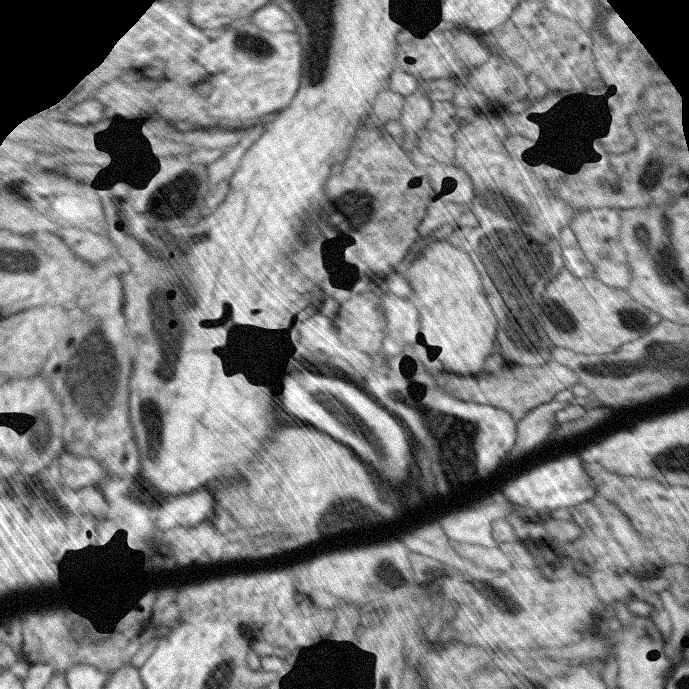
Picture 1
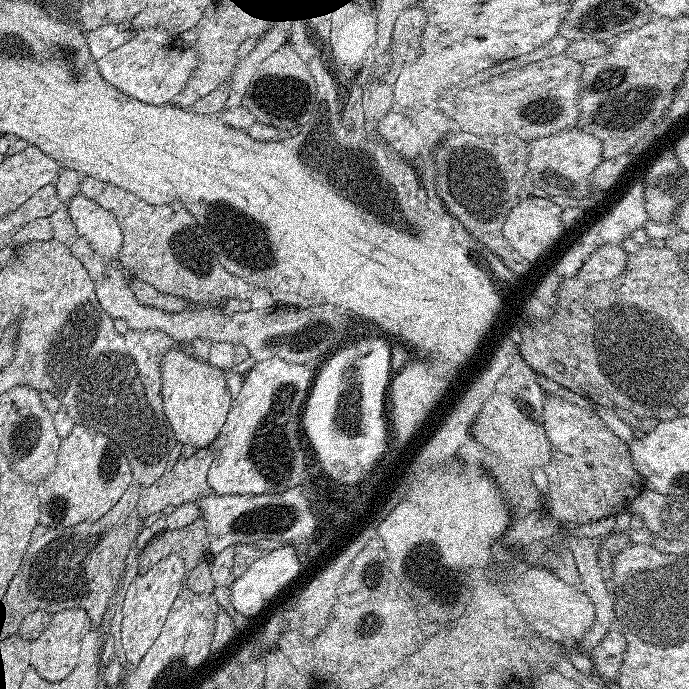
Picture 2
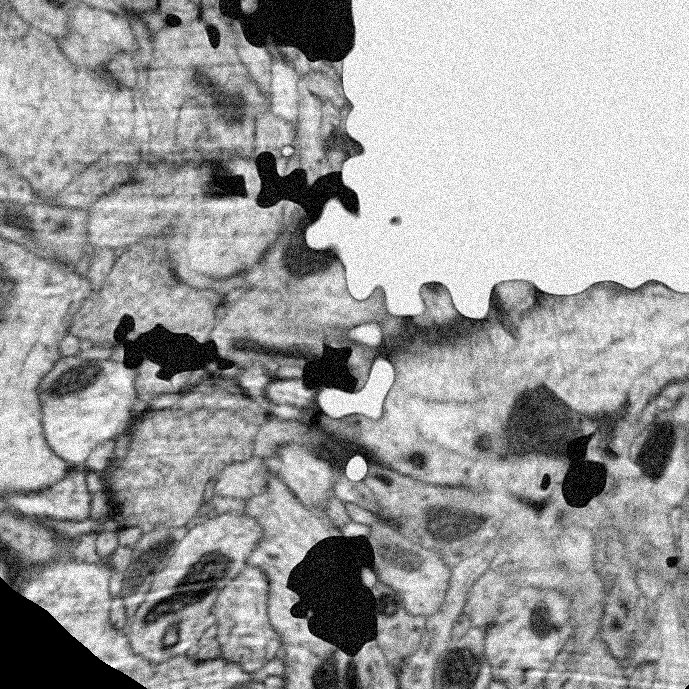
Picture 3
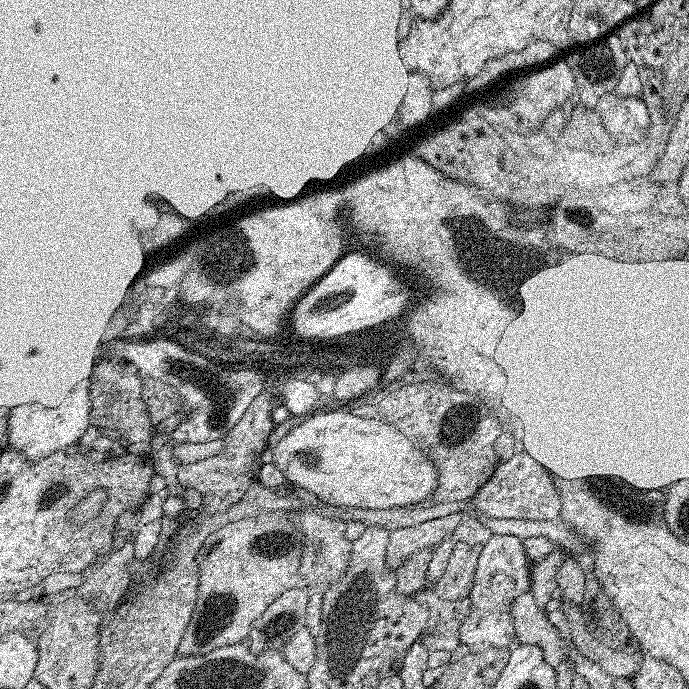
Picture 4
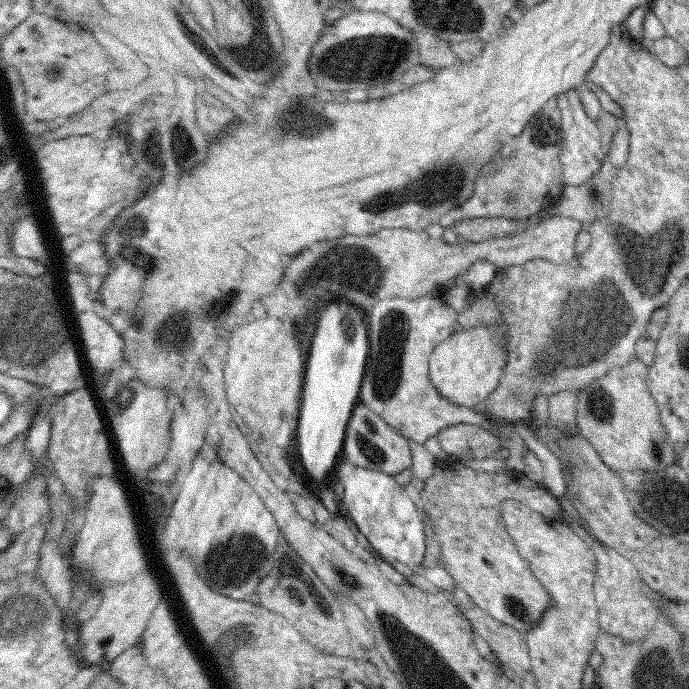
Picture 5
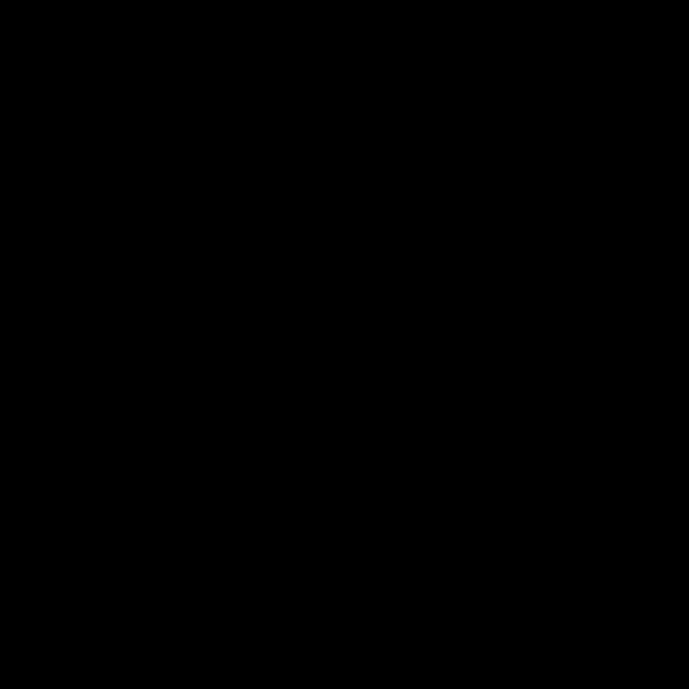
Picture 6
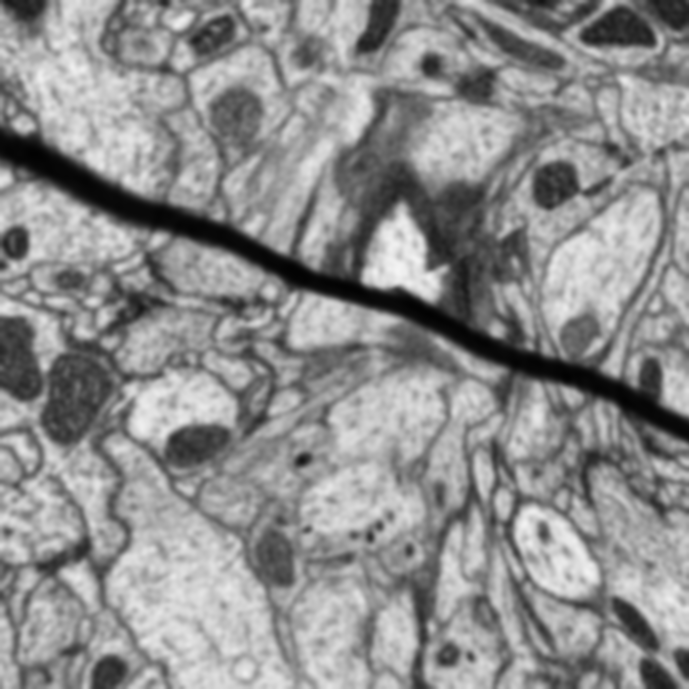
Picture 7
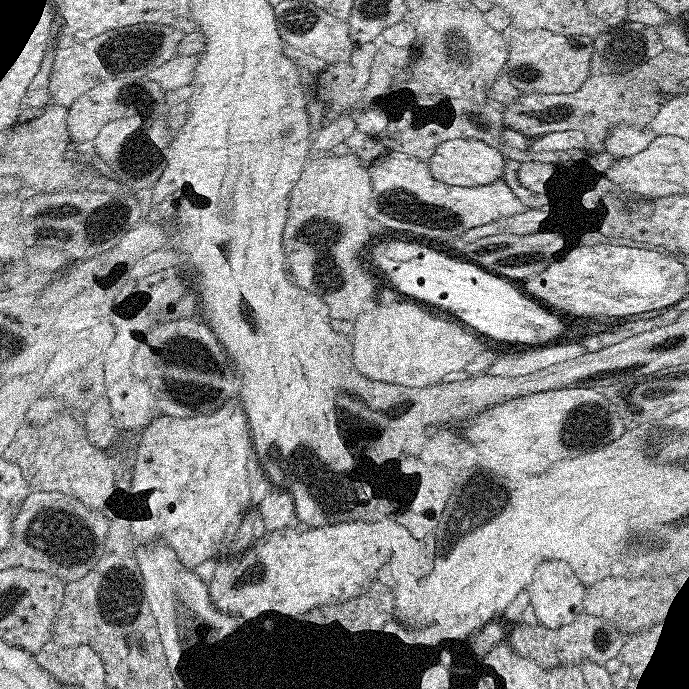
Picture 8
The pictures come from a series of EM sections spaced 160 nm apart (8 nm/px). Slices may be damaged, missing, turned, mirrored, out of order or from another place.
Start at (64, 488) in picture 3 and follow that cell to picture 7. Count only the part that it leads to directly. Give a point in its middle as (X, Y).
(26, 451)

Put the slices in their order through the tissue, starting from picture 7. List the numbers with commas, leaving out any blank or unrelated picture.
7, 4, 3, 1, 2, 5, 8

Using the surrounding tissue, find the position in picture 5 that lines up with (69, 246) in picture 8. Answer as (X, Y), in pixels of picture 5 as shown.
(238, 41)

